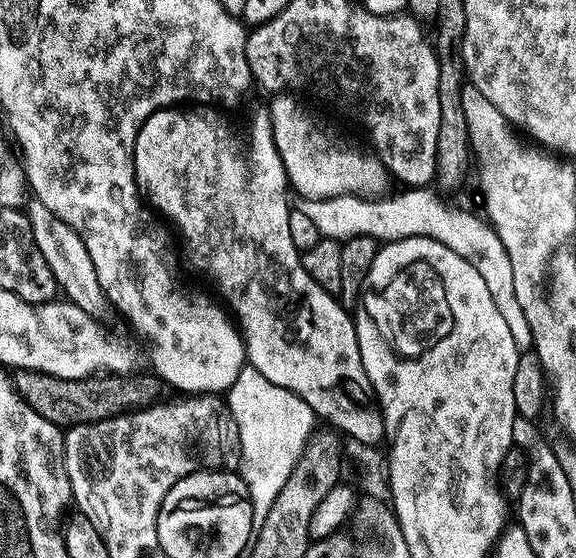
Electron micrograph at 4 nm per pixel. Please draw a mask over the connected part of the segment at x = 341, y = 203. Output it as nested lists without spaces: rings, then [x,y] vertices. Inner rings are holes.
[[[413,187],[390,197],[334,195],[332,199],[303,199],[297,210],[305,213],[317,225],[320,236],[328,239],[346,241],[364,235],[380,241],[390,241],[424,235],[441,241],[441,245],[465,257],[465,261],[469,261],[469,265],[473,265],[473,269],[477,269],[477,273],[485,277],[485,285],[493,301],[497,301],[497,309],[501,309],[501,317],[505,317],[505,325],[509,325],[509,334],[517,349],[520,353],[530,352],[533,347],[531,326],[529,321],[525,321],[525,309],[521,309],[521,304],[517,301],[517,289],[513,289],[513,265],[501,237],[486,218],[478,219],[471,211],[458,211],[457,208],[450,207],[438,190],[431,190],[427,187]]]

